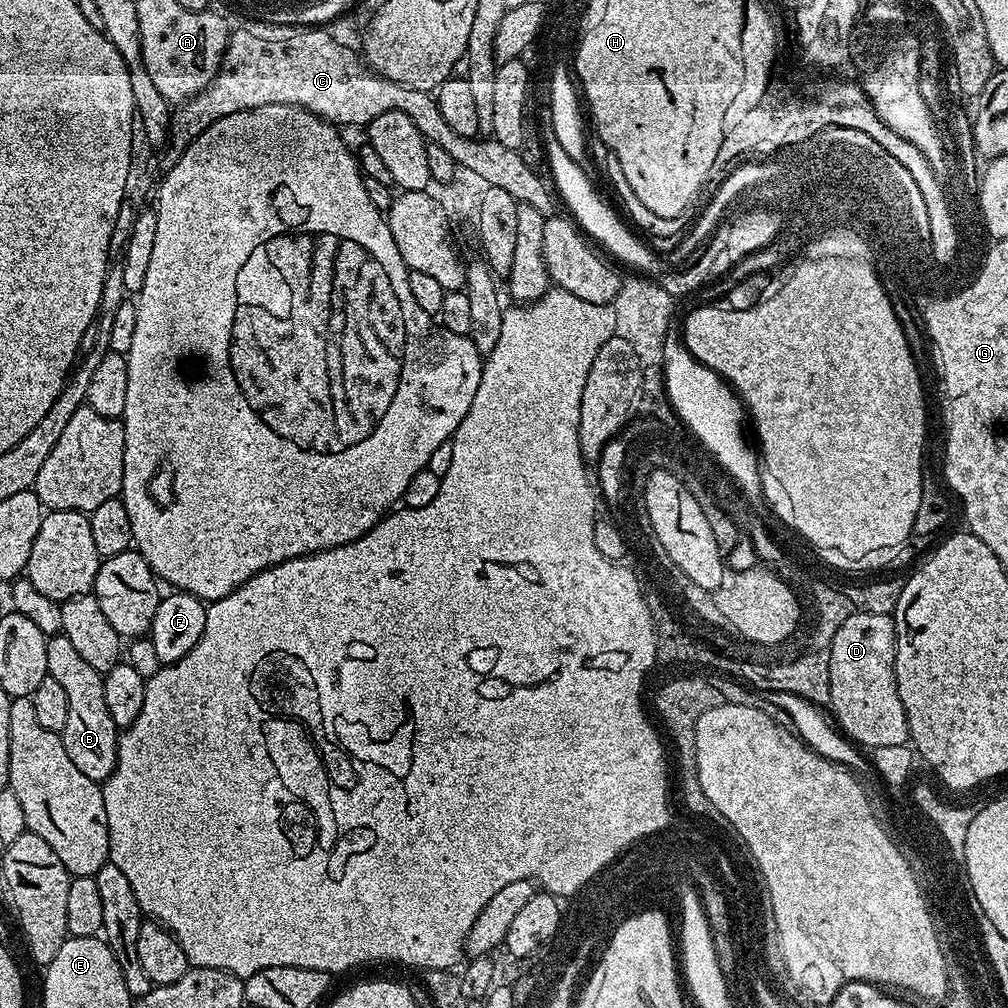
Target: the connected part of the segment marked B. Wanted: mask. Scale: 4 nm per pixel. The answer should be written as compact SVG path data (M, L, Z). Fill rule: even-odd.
M62 634L48 637L46 650L48 674L66 689L66 726L60 733L60 740L66 746L66 754L74 761L74 766L86 774L86 778L103 782L116 769L118 758L118 729L110 710L106 710L106 694L102 694L104 677L94 666L88 665L74 650L70 638Z

